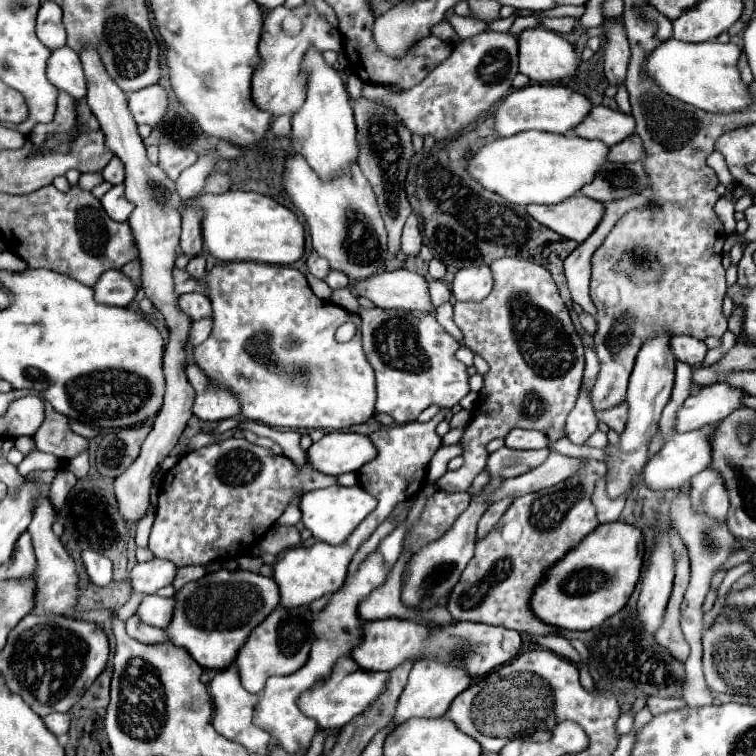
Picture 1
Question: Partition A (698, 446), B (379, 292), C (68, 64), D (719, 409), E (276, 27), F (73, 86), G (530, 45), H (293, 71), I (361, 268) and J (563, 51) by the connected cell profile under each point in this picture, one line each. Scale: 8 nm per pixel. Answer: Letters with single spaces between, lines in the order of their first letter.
A
B
C F
D
E H
G J
I

